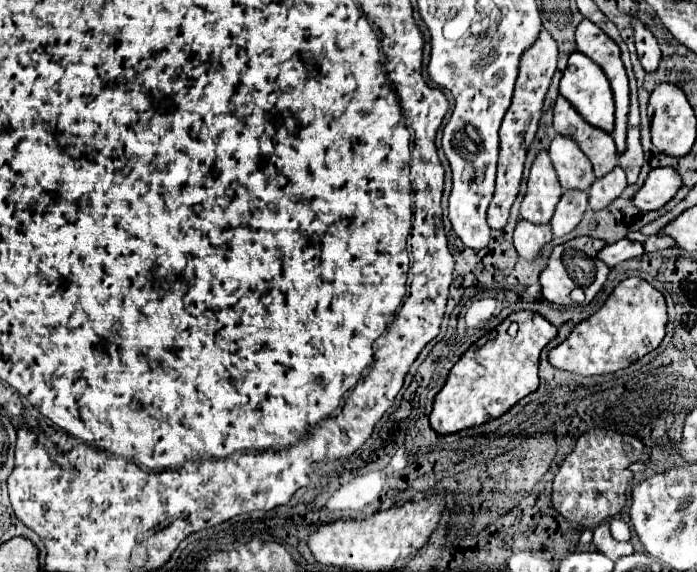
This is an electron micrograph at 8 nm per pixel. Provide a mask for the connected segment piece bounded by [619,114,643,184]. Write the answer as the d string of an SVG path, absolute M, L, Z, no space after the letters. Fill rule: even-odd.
M631 114L631 122L627 128L627 146L625 152L619 154L619 166L625 170L629 184L637 182L639 170L643 166L643 148L639 144L639 124L635 114Z

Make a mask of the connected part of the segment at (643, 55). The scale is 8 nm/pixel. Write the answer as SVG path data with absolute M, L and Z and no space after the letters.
M633 20L633 28L635 28L637 56L639 56L639 62L641 62L643 70L645 72L655 72L659 68L659 60L661 60L661 50L657 46L657 40L639 20Z

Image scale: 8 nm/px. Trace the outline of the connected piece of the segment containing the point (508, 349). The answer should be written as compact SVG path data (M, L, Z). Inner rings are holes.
M511 312L495 330L479 338L451 368L445 386L435 396L433 410L429 414L431 428L437 434L449 434L505 414L515 402L537 390L539 354L555 336L557 328L537 312ZM511 322L519 324L515 338L507 334Z

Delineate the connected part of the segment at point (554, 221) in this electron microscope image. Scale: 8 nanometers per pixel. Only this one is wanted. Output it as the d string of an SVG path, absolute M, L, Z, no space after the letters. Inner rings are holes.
M563 190L563 196L555 208L555 214L551 218L551 228L555 236L565 236L571 232L583 218L583 212L587 208L587 192L583 190Z

